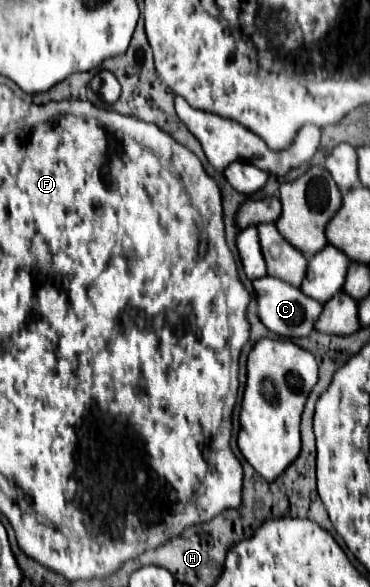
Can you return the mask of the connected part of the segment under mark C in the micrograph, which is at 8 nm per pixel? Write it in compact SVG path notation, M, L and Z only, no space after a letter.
M272 276L258 278L252 282L252 286L256 292L256 302L258 302L258 318L270 332L284 336L284 338L308 336L312 332L312 324L316 316L320 316L322 304L304 296L300 288L292 288L290 284L284 284L282 280L276 280Z

